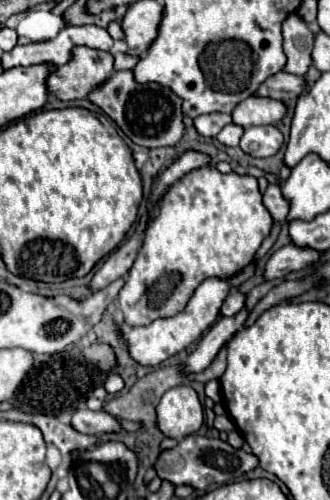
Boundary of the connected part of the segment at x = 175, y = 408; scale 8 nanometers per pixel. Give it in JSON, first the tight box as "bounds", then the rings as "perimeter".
{"bounds":[157,384,203,438],"perimeter":[[[183,384],[167,390],[157,406],[157,426],[167,438],[185,438],[203,424],[203,408],[197,392]]]}

